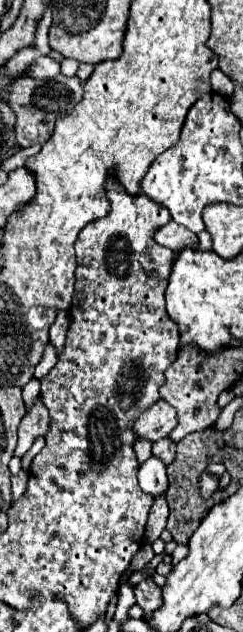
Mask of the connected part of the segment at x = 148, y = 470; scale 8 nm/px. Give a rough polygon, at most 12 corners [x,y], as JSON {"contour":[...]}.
{"contour":[[159,459],[139,467],[139,485],[145,493],[161,497],[167,475]]}

